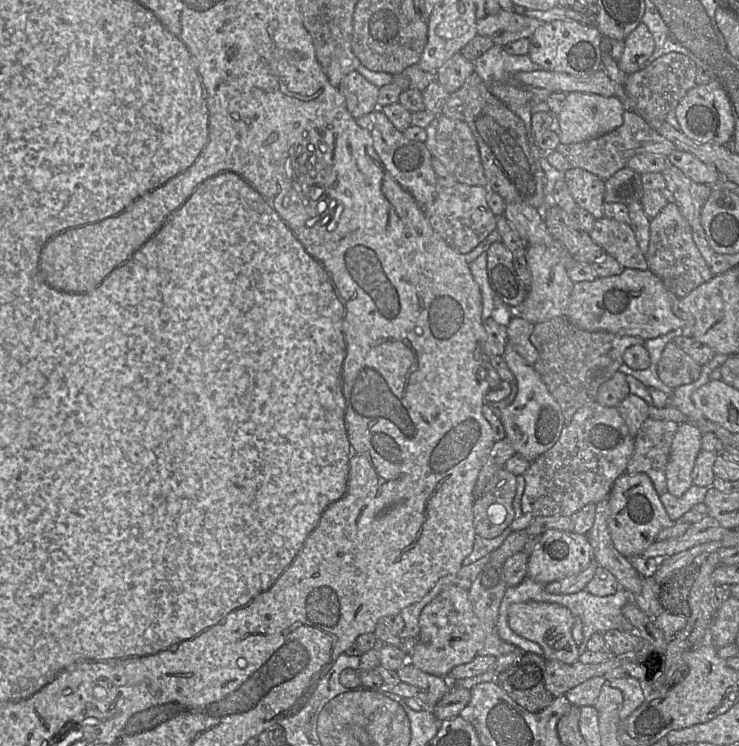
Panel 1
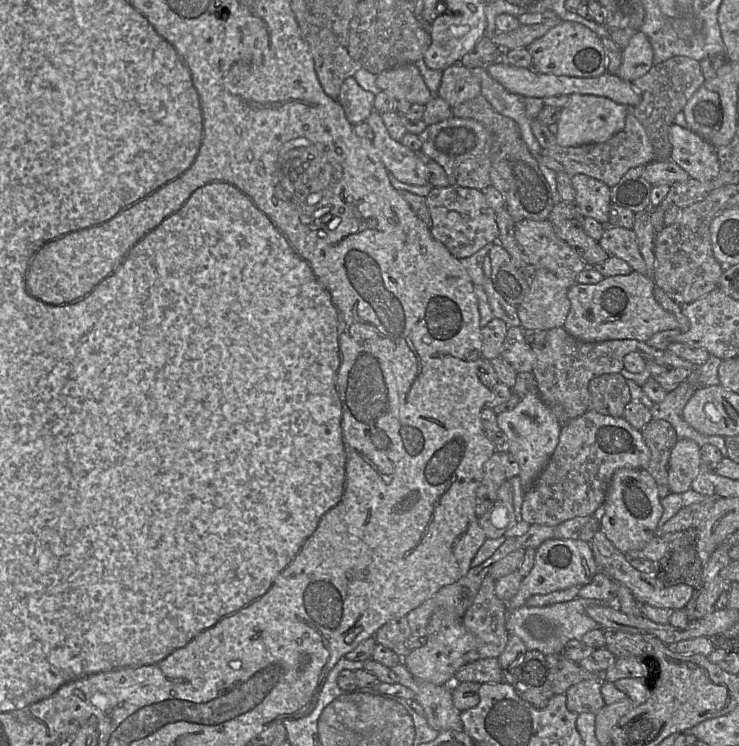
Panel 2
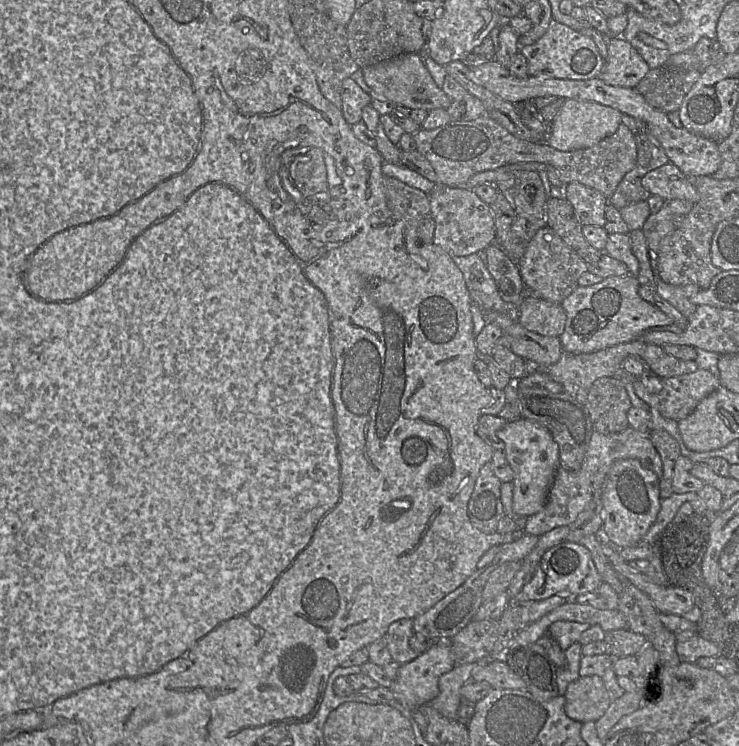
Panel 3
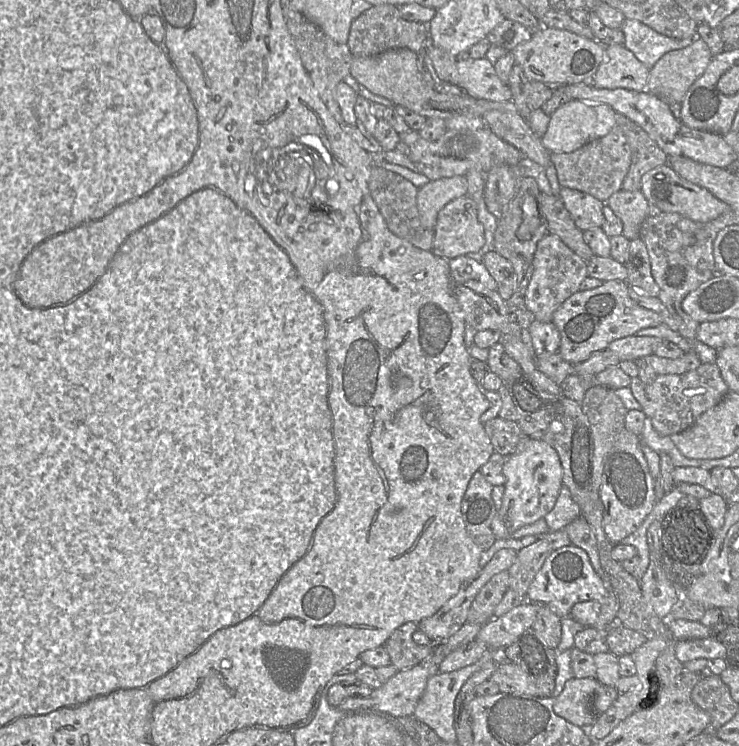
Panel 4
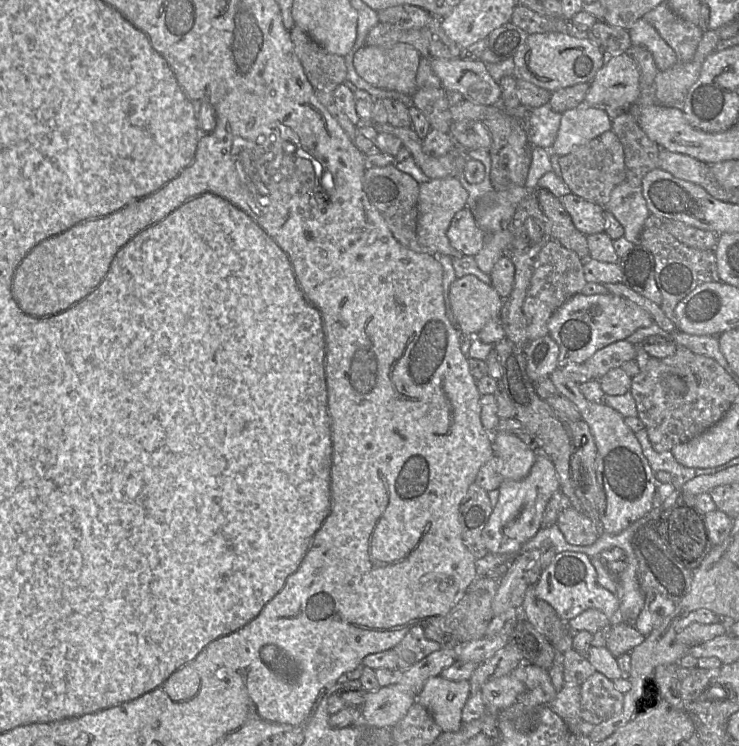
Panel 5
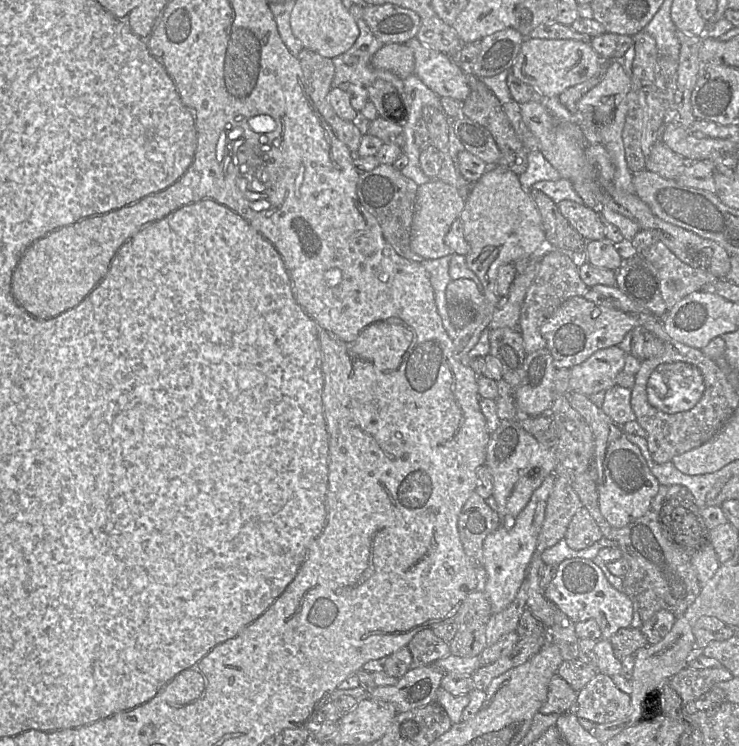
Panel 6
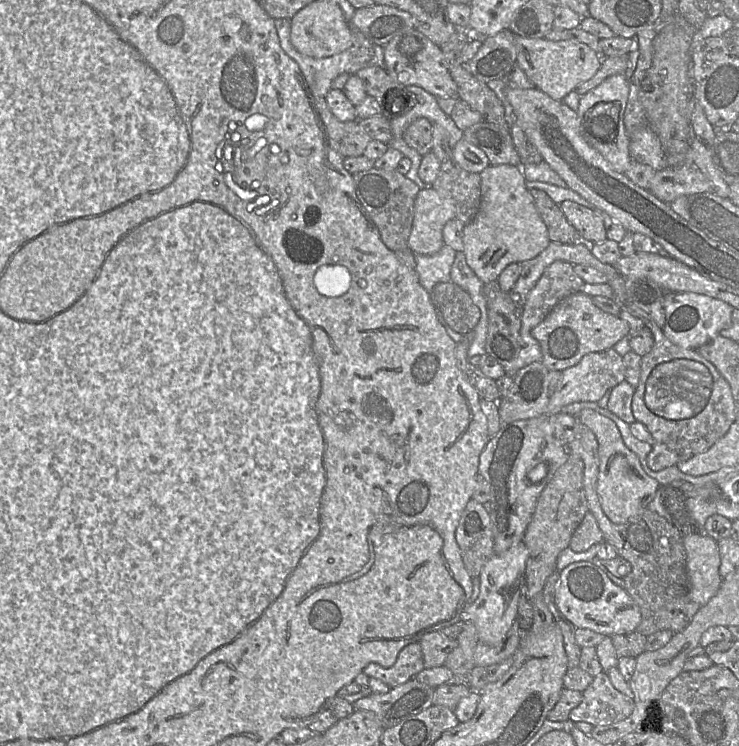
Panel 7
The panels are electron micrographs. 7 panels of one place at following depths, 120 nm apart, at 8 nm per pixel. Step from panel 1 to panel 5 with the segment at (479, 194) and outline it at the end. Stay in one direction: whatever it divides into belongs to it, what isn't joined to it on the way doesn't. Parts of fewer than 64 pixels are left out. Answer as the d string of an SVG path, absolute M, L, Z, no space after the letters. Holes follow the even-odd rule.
M468 207L454 215L446 235L451 246L465 256L474 257L483 247L483 232Z

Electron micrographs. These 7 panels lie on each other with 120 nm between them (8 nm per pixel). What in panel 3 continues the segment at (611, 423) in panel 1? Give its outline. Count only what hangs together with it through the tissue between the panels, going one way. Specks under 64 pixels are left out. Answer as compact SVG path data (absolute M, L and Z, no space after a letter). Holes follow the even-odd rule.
M630 426L621 432L611 434L601 434L594 431L581 469L579 471L569 471L563 467L557 469L547 503L542 511L527 517L525 533L541 536L556 527L570 526L592 500L595 492L603 491L613 463L621 459L637 459L644 468L653 471L658 478L662 474L660 455L648 433L638 432Z

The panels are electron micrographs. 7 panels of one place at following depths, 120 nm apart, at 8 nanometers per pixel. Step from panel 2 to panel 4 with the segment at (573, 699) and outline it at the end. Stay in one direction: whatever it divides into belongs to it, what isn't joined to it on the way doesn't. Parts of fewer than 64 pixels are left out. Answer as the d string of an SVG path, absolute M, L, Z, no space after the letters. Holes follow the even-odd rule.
M572 678L555 698L554 712L568 722L582 727L594 725L597 715L593 710L593 696L599 682L594 678Z

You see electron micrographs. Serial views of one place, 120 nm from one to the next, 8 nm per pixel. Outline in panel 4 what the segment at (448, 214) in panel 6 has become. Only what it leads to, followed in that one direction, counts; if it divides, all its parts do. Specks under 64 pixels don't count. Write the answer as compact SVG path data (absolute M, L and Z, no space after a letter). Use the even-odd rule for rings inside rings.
M465 175L432 180L418 190L417 207L421 223L434 229L439 211L450 201L468 195Z

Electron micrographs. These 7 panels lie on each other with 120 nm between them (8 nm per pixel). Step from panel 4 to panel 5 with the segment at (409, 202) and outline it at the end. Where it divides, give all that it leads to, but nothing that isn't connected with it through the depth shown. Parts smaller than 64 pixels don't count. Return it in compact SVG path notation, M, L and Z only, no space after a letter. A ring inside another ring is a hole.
M395 165L368 169L363 175L363 190L385 220L393 237L404 247L416 253L429 254L438 260L439 254L436 251L421 245L417 240L419 185L413 177L399 171Z

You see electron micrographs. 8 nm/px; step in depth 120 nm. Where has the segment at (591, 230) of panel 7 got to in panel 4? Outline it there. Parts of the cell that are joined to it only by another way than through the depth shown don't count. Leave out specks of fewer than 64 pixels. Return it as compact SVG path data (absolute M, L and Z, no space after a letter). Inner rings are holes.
M562 187L559 197L581 231L602 227L605 202L579 190Z

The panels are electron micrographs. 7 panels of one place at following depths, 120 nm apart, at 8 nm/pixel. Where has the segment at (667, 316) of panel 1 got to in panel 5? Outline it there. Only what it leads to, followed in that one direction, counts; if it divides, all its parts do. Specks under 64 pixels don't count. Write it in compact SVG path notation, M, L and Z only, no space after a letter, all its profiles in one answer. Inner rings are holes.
M612 293L572 296L548 320L549 335L559 346L558 368L570 363L584 363L596 351L614 342L626 340L639 328L654 324L653 317L644 309Z

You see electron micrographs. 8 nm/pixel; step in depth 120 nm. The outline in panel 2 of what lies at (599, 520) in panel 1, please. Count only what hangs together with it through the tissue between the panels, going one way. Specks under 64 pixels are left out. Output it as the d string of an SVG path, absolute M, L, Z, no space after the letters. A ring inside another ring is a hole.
M599 530L595 534L591 541L591 547L599 571L603 571L615 582L625 585L632 592L639 604L649 604L657 608L678 610L684 609L691 599L693 588L688 584L668 585L657 575L657 570L655 573L644 573L634 568L630 562L632 559L617 549L602 530Z

